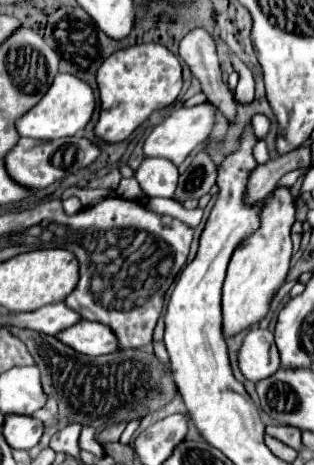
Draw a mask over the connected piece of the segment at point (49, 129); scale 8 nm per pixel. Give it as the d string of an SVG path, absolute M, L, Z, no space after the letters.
M58 73L50 89L46 91L46 95L40 99L40 103L36 103L26 115L22 115L16 127L22 137L32 137L32 139L42 139L42 141L72 137L88 125L94 109L96 109L96 99L94 99L92 87L76 75Z

